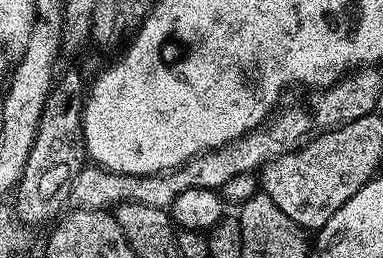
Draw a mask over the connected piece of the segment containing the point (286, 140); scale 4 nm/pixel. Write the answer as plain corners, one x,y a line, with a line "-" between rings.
288,109
277,112
267,123
260,126
259,129
251,129
250,132
241,137
239,141
231,141
229,145
224,145
221,149
210,149
207,153
201,153
199,157
188,161
185,165
179,165
176,169
170,169
167,173
155,173
149,177
139,177
138,175
122,175
121,173
112,173
108,169
102,169
94,163
85,164
83,169
78,171
78,175
72,184
71,200
77,206
86,209
102,209
111,210
117,205
121,205
123,201
130,203
146,203
150,207
158,207
159,209
168,209
174,203
174,199
178,199
178,195
182,195
182,191
187,189
214,189
219,191
226,179
231,179
233,175
242,175
243,173
256,173
261,167
268,164
278,155
286,155
290,151
294,151
300,145
303,145
308,133
308,113
304,109

